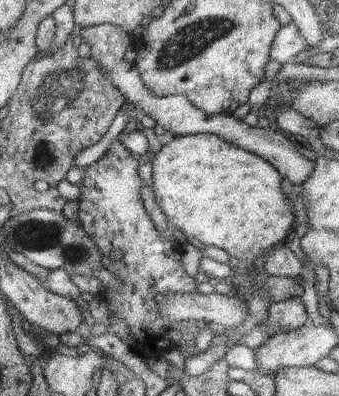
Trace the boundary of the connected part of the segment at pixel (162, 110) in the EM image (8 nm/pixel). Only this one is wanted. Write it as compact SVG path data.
M97 25L83 27L81 38L92 49L91 58L96 59L99 65L106 69L108 76L111 76L108 80L122 92L126 102L134 104L141 112L151 116L156 124L171 132L173 137L200 133L218 135L224 142L263 157L263 160L270 162L283 178L287 177L295 184L295 188L301 186L313 170L315 166L314 161L299 153L296 144L293 144L288 136L283 136L283 134L279 134L279 132L269 128L252 127L233 114L207 114L199 110L183 95L157 96L155 93L152 93L144 85L134 61L126 61L123 57L127 49L134 46L135 41L131 38L130 33L125 32L118 26Z

